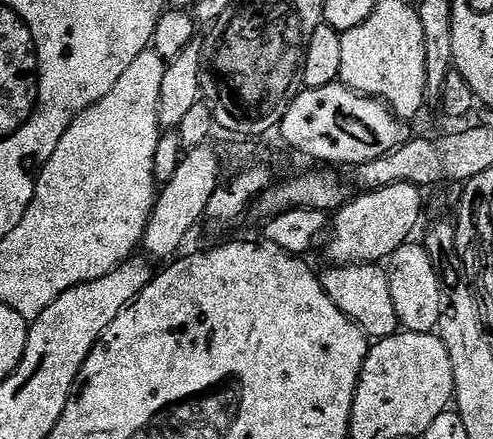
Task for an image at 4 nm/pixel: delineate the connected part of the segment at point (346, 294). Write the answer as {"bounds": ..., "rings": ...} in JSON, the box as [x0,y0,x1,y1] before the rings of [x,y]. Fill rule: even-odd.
{"bounds":[321,262,400,340],"rings":[[[361,262],[354,266],[336,266],[334,264],[322,271],[321,281],[329,300],[363,329],[368,339],[378,340],[400,333],[397,320],[397,308],[393,308],[393,296],[389,296],[389,280],[387,271],[382,265]]]}

